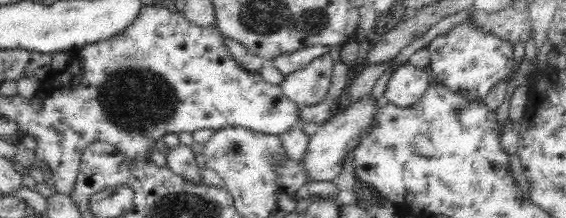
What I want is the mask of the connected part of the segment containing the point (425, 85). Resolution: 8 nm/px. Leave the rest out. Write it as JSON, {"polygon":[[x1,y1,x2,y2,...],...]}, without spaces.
{"polygon":[[411,64,397,67,389,78,383,101,408,109,420,100,431,84,429,74,424,70]]}

